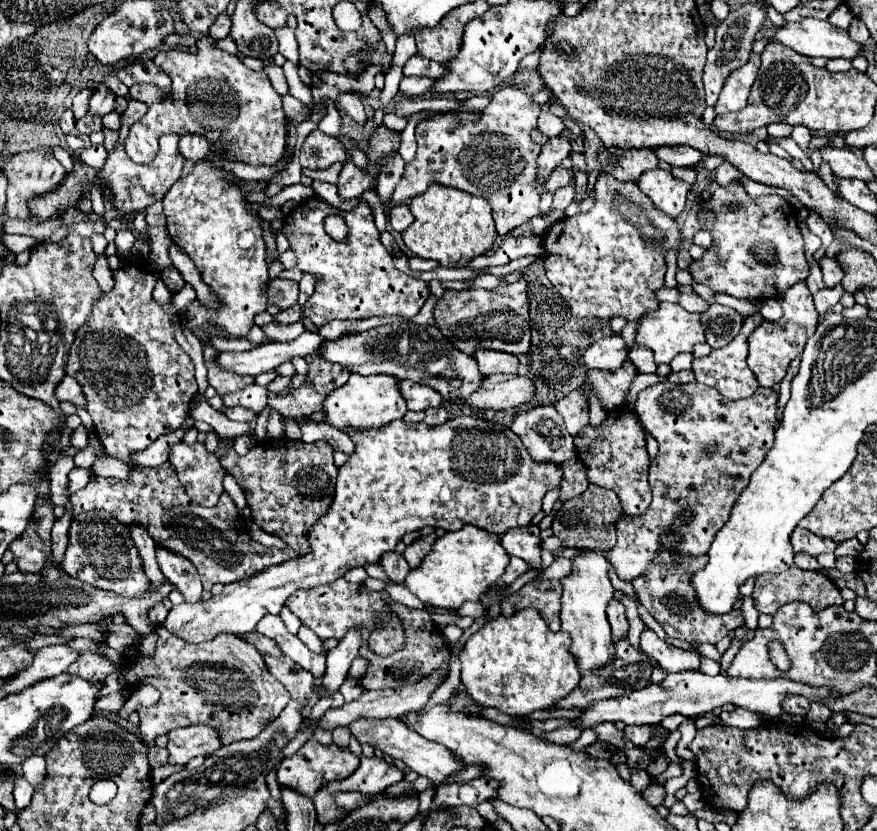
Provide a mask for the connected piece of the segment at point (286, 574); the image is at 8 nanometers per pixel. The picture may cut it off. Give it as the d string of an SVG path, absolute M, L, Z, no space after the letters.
M459 415L435 427L427 423L407 423L399 419L389 423L387 427L367 431L347 429L345 433L355 443L355 451L347 459L347 463L339 467L333 503L327 515L313 527L309 535L311 553L293 559L291 563L269 567L269 571L265 571L263 575L225 585L223 591L211 597L209 601L181 603L173 607L167 619L163 621L163 627L169 633L181 637L187 643L207 643L221 633L249 633L255 629L263 615L279 615L287 601L287 595L295 593L297 589L333 583L353 567L377 563L383 553L395 549L395 545L405 533L419 531L427 525L439 527L443 531L459 531L463 525L471 523L497 535L503 535L507 529L513 527L525 527L541 511L541 501L545 493L549 489L557 489L563 479L561 465L553 461L533 461L527 447L509 427L497 425L483 417Z

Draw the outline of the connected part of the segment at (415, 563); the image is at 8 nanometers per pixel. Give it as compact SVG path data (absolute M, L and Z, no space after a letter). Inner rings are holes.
M427 535L427 537L421 537L417 539L413 545L409 545L405 551L403 551L403 557L407 559L407 563L411 565L411 569L417 569L421 565L421 561L425 559L425 555L431 551L431 545L435 543L435 535Z

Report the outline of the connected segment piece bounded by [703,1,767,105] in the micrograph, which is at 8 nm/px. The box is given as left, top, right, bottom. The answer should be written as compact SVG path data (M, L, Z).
M749 1L749 3L741 5L739 9L731 11L731 15L727 15L727 19L717 25L715 47L709 49L707 65L705 65L705 73L703 73L703 83L705 83L705 93L707 93L707 105L715 105L717 103L721 87L723 87L727 75L733 69L739 69L741 65L747 63L751 47L755 43L755 35L763 27L765 19L767 19L767 3L765 1Z

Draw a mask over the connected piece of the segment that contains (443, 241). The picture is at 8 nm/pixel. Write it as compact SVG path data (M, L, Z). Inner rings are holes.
M435 185L423 195L411 199L409 209L415 221L407 231L403 231L403 243L415 257L433 259L443 267L465 267L473 257L493 249L497 231L491 219L491 207L485 199Z

